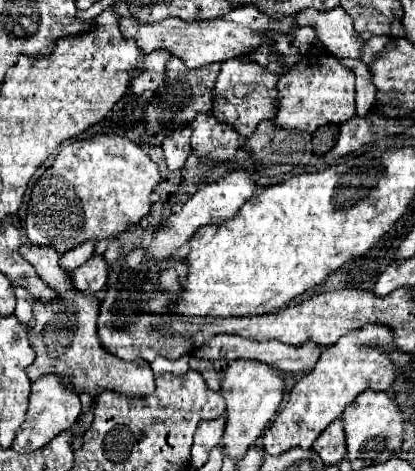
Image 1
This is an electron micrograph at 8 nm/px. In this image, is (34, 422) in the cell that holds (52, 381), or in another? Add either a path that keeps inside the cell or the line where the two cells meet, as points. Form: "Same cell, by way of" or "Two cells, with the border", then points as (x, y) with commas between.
Same cell, by way of (32, 418)

